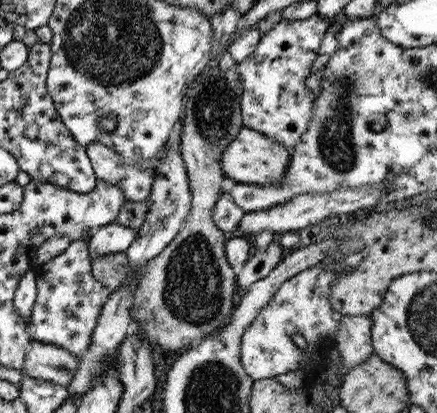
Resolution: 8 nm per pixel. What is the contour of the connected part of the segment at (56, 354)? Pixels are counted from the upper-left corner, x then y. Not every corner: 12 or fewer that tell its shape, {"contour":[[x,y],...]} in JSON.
{"contour":[[33,340],[23,371],[67,386],[79,360],[56,344]]}

